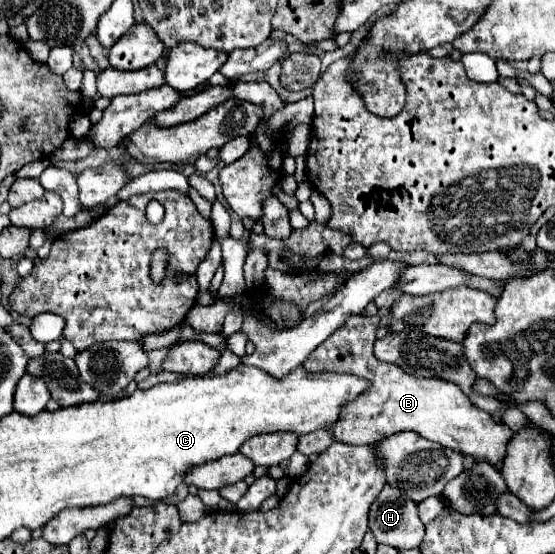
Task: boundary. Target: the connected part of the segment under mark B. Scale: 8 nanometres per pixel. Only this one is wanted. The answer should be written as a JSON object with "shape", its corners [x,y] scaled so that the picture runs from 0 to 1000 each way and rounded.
{"shape":[[[681,569],[631,572],[548,655],[559,670],[638,673],[670,691],[659,713],[649,713],[638,727],[623,731],[616,756],[598,774],[602,792],[627,803],[670,803],[710,782],[746,778],[771,796],[825,814],[829,821],[847,821],[858,836],[872,832],[890,843],[901,839],[926,778],[908,764],[894,764],[883,745],[854,735],[847,720],[832,713],[829,699],[818,699],[818,691],[807,691],[804,684],[746,681],[706,655],[681,652],[670,641],[681,579]]]}

